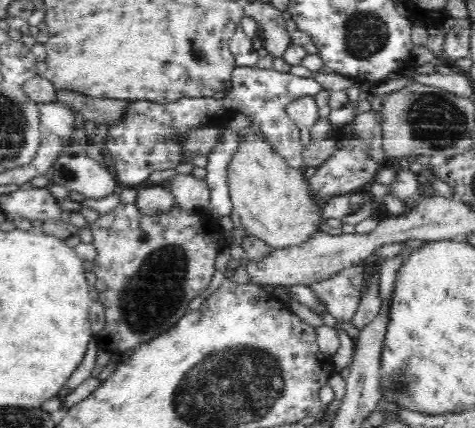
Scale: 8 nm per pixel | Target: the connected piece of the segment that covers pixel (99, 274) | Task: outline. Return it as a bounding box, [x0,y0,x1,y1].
[89,202,227,355]

